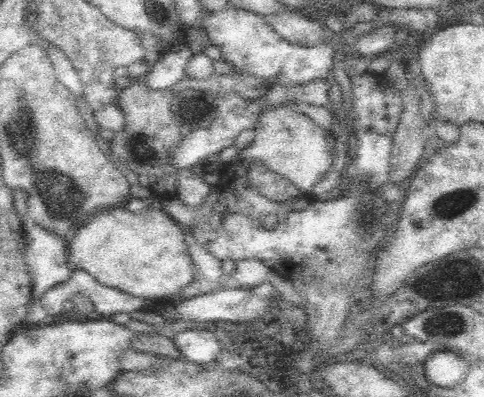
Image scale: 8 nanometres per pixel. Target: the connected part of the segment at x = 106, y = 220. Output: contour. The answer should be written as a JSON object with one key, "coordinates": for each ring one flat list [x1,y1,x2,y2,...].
{"coordinates":[[128,206,106,208,90,220,84,220,84,226,76,230,72,244,68,244,68,256,72,270,84,270,98,284,118,288,130,296,140,296,142,300,176,302,176,296,180,296,180,292,194,282,194,266,186,246,186,230,178,226,178,222,170,220,164,210,146,210,134,214,128,210]]}

